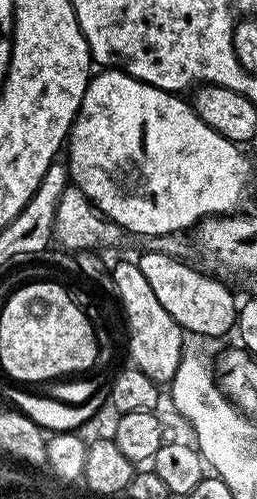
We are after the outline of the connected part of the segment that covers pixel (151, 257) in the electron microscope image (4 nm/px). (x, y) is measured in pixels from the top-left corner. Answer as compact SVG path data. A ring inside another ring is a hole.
M144 250L137 259L142 276L153 289L167 313L175 319L184 332L205 337L219 337L236 326L238 302L232 293L219 281L187 265L188 262L163 253Z

